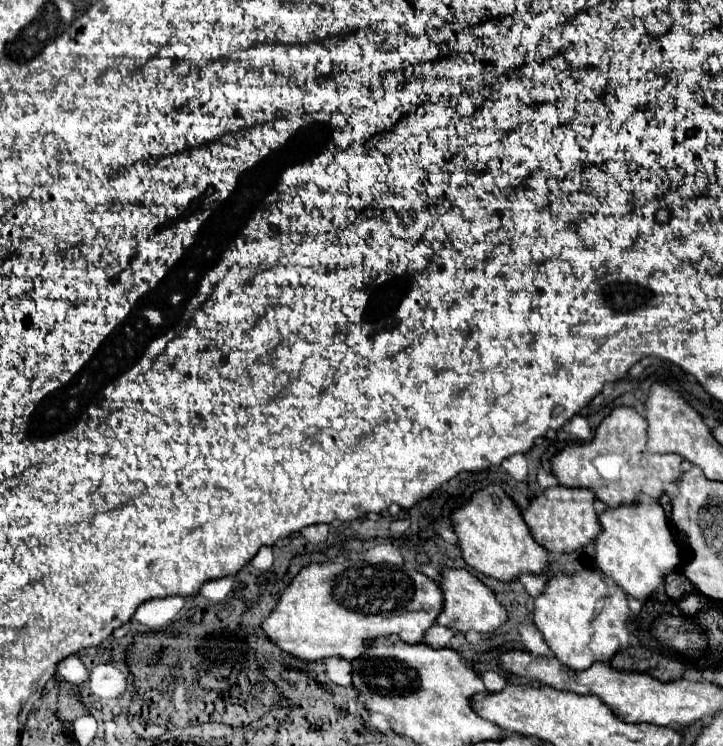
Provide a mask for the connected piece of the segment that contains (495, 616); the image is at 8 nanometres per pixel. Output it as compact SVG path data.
M459 568L459 570L445 570L441 580L441 590L445 598L445 608L437 618L437 624L451 628L453 632L465 634L469 630L475 630L477 634L493 634L505 620L507 610L495 600L495 594L471 572Z

